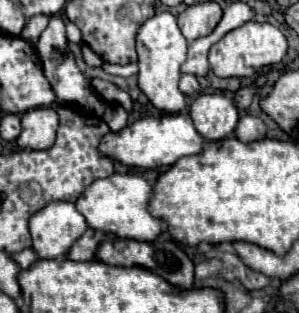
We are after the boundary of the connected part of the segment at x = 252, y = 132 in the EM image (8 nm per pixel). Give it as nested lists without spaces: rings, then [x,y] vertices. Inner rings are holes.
[[[244,115],[240,117],[238,125],[236,125],[236,137],[244,143],[250,143],[250,141],[256,141],[256,139],[262,139],[266,135],[266,125],[262,121],[260,115]]]

